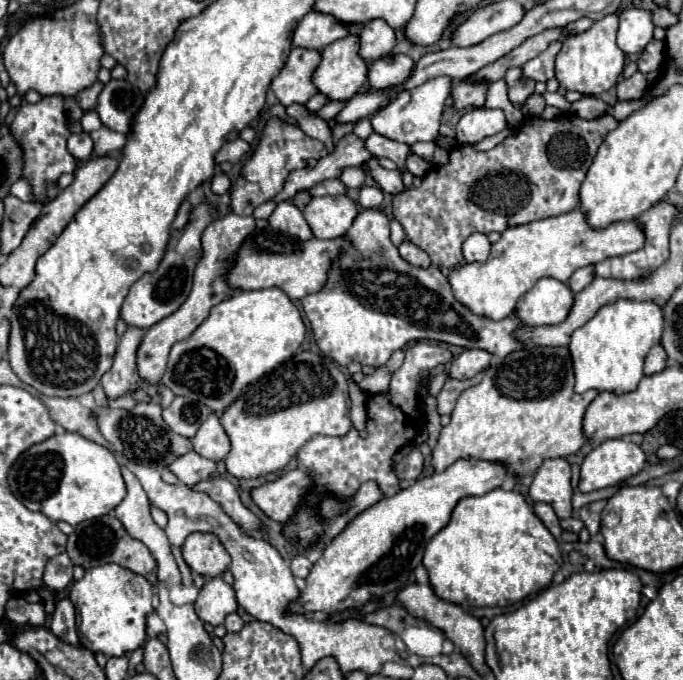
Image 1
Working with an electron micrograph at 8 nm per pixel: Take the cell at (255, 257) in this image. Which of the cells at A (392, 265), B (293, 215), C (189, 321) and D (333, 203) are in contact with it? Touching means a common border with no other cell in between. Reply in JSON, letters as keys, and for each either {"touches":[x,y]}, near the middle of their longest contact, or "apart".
{"A":{"touches":[328,270]},"B":{"touches":[290,234]},"C":{"touches":[233,262]},"D":{"touches":[328,239]}}

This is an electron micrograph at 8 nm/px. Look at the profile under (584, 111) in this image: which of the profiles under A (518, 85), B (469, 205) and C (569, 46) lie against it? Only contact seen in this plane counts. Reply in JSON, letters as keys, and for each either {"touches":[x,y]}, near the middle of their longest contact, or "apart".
{"A":"apart","B":{"touches":[587,118]},"C":{"touches":[591,96]}}

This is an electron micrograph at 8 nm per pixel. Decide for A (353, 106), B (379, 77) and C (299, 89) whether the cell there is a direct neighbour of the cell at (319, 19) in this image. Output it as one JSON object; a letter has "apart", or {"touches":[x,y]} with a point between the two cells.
{"A":"apart","B":"apart","C":{"touches":[307,48]}}

